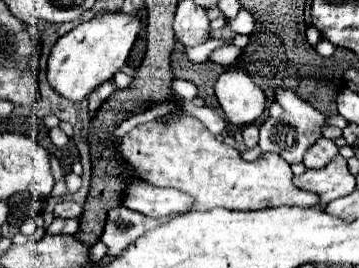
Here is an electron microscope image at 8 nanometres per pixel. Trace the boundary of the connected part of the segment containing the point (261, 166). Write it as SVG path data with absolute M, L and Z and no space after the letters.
M179 113L177 117L171 117L167 123L151 121L145 125L135 127L129 131L121 143L119 143L121 157L135 169L135 173L145 179L151 185L157 187L173 187L179 189L195 199L195 211L211 211L215 207L231 209L231 211L257 211L267 207L319 207L317 193L303 191L293 185L293 173L287 161L275 153L265 153L255 161L245 161L241 153L227 143L219 143L215 135L195 117L189 113Z

